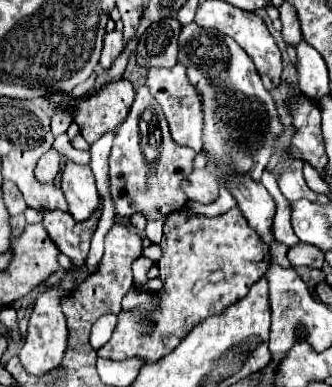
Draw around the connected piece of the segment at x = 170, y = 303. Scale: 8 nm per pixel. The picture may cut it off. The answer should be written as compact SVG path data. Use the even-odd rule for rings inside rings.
M190 206L176 210L164 220L164 236L160 242L162 256L158 260L162 288L156 294L158 306L150 314L152 328L150 334L142 326L138 310L122 310L118 314L118 324L110 342L106 342L100 350L100 358L124 360L124 358L142 358L144 364L154 364L166 354L170 354L182 338L204 318L222 314L232 302L238 302L250 286L260 280L270 262L266 256L266 248L262 240L250 230L246 218L238 208L222 216L190 216ZM214 270L222 270L222 278L208 278Z

